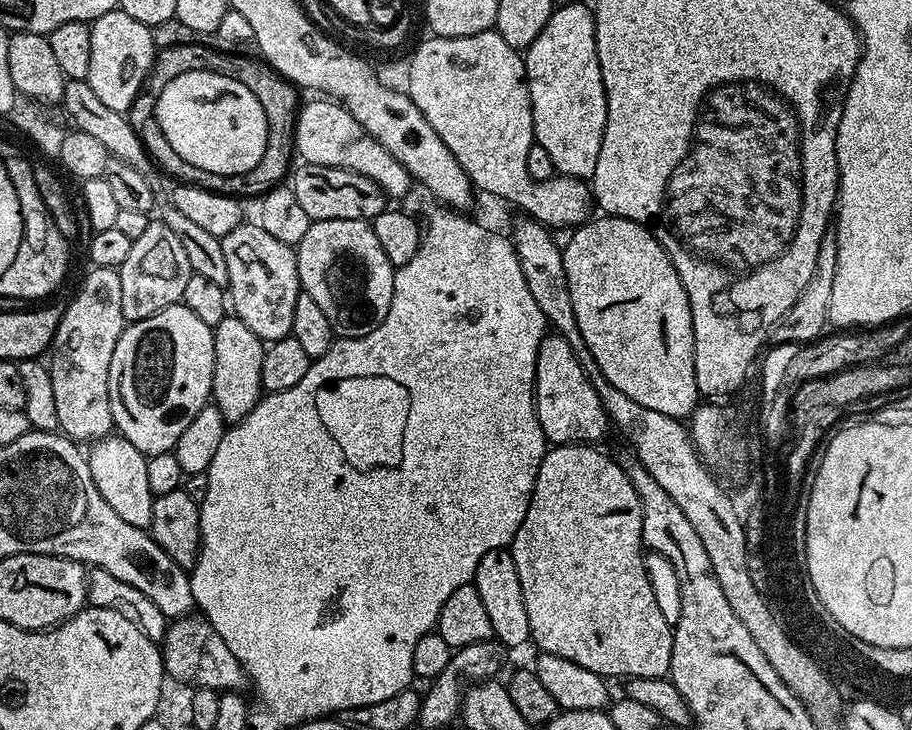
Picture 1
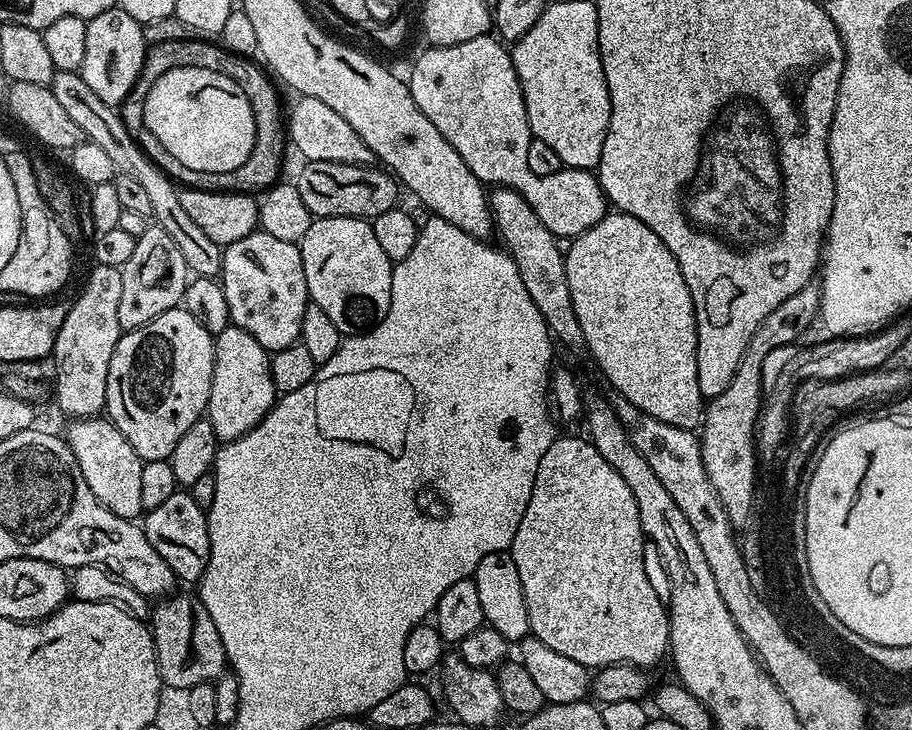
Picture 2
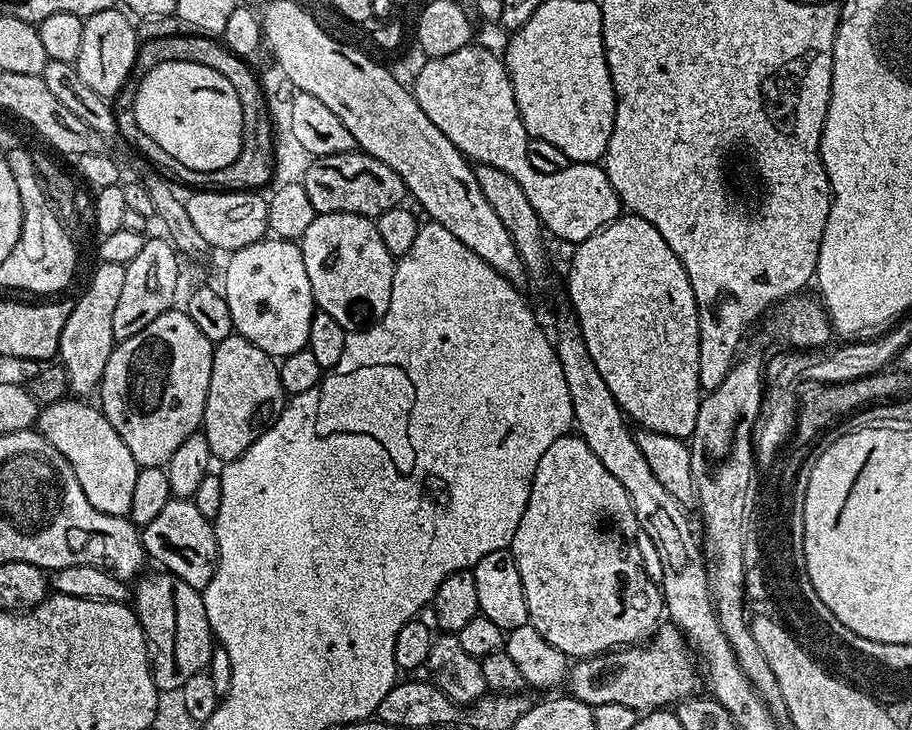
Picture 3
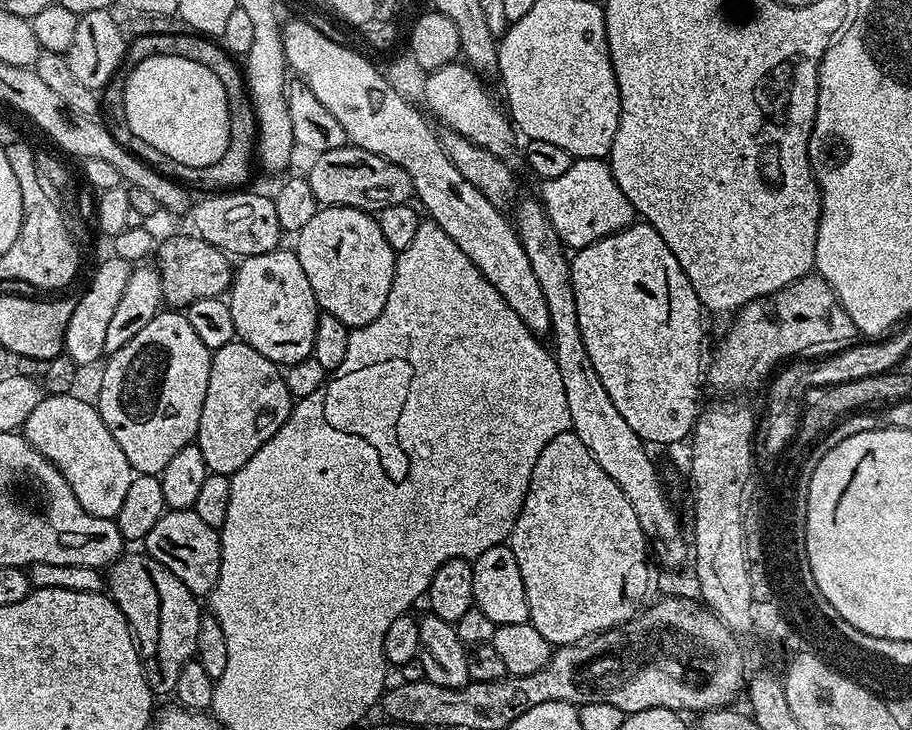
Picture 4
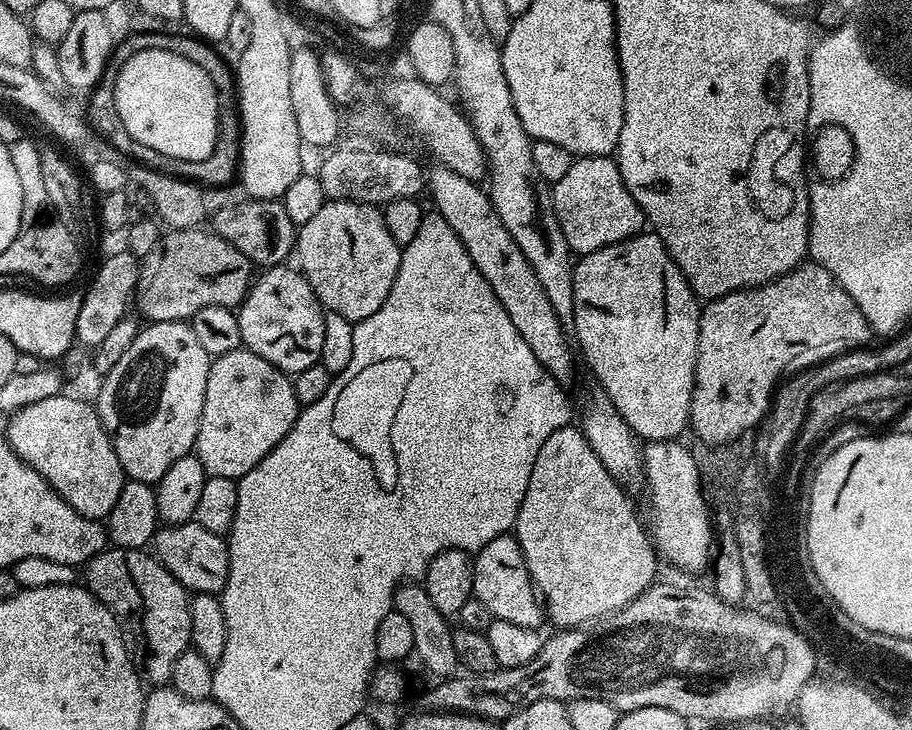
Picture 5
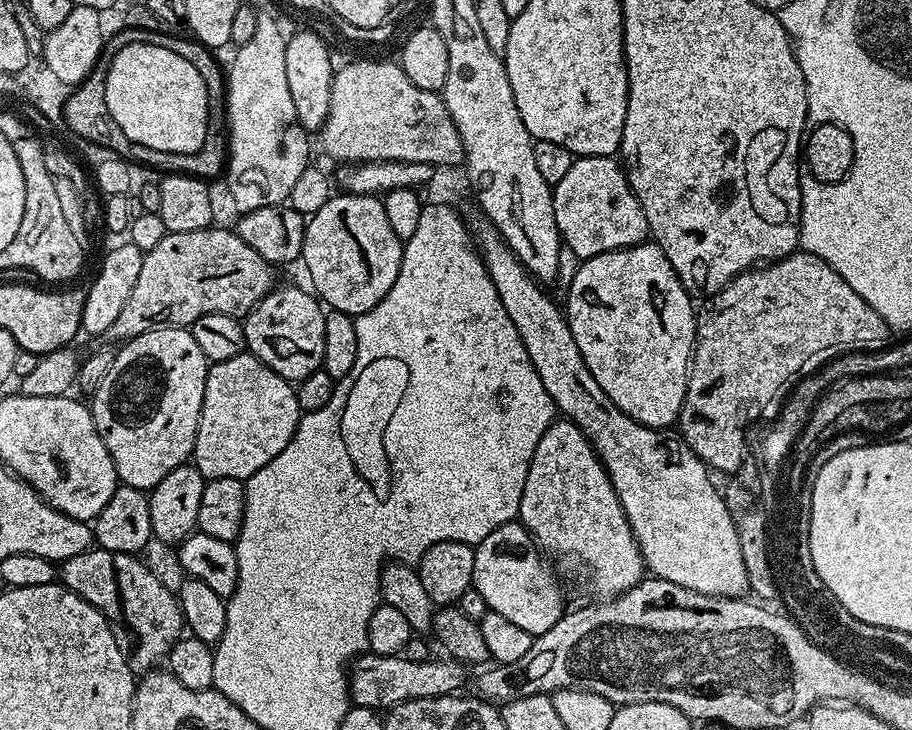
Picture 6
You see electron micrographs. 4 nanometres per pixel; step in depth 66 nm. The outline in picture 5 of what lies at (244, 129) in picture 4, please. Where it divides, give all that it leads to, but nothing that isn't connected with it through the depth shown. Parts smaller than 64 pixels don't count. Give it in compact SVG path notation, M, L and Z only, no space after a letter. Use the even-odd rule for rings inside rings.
M168 30L160 33L138 33L127 37L128 44L117 43L112 49L111 62L104 68L100 83L91 89L90 95L87 97L89 100L86 119L92 125L93 130L102 139L107 140L117 153L128 152L129 158L144 164L140 166L145 169L164 172L168 176L178 176L181 180L191 180L201 186L228 184L231 180L233 183L237 179L240 166L240 114L233 69L212 49L215 47L211 43L205 42L192 34L187 34L188 36L171 36L171 34L172 32ZM147 48L168 48L170 54L178 54L182 58L190 58L190 62L202 66L202 70L206 70L210 74L216 91L220 93L220 136L216 139L216 145L210 154L210 158L206 158L202 162L186 162L178 158L166 158L162 154L158 154L158 150L150 150L146 146L142 146L138 142L134 142L130 138L130 134L126 134L126 126L122 126L122 122L118 118L118 110L114 106L116 70L117 66L123 64L132 53L138 50L146 50Z

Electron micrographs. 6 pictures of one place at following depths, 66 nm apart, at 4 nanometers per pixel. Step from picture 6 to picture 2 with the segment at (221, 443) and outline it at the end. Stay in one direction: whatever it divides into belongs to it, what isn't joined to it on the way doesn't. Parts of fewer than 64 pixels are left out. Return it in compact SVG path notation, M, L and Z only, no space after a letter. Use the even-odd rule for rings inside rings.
M230 326L215 333L214 374L210 386L206 419L214 426L217 441L227 442L244 436L258 422L278 399L278 393L270 374L270 353L246 330Z

